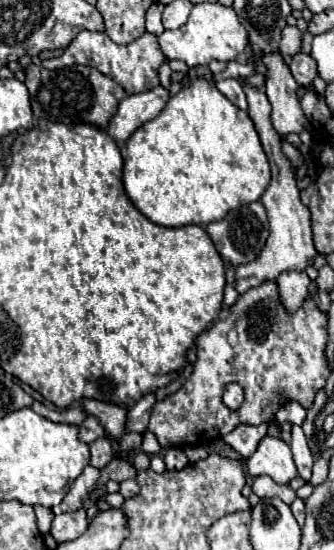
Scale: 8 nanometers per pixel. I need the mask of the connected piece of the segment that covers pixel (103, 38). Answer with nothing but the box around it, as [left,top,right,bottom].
[50,31,166,93]

